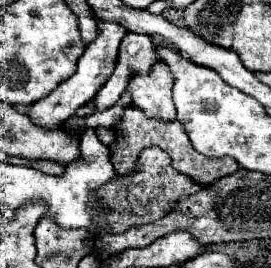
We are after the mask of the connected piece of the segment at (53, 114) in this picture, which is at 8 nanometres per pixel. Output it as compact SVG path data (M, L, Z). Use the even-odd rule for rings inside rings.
M98 21L98 37L86 47L84 55L78 61L78 69L76 73L66 79L64 83L60 83L48 97L36 101L30 109L30 119L46 129L58 129L64 125L64 121L68 121L82 105L86 105L88 101L92 101L96 97L96 93L100 91L100 87L104 87L104 83L108 81L108 75L112 75L114 67L116 67L116 55L118 55L118 47L124 39L124 35L128 33L126 27L122 27L116 21Z

